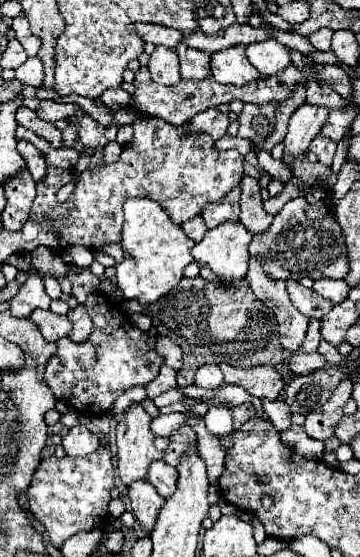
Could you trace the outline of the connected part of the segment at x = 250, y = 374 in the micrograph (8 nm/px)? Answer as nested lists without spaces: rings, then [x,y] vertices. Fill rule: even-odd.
[[[220,364],[224,380],[228,384],[242,386],[250,396],[276,400],[284,382],[274,366],[256,366],[256,368],[234,368],[230,364]]]

